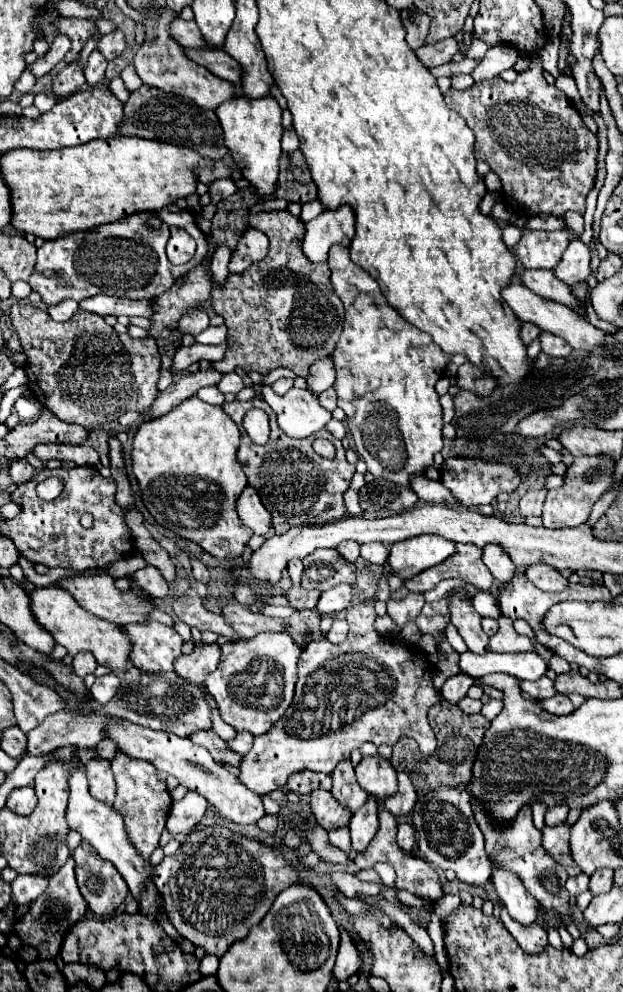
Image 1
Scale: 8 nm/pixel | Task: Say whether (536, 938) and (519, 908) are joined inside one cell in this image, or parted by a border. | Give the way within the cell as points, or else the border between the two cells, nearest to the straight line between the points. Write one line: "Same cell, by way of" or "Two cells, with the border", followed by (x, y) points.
Two cells, with the border (503, 908), (505, 908), (505, 910), (508, 910), (510, 917), (512, 917), (512, 919), (515, 919), (518, 923), (530, 925), (530, 923), (538, 921)

